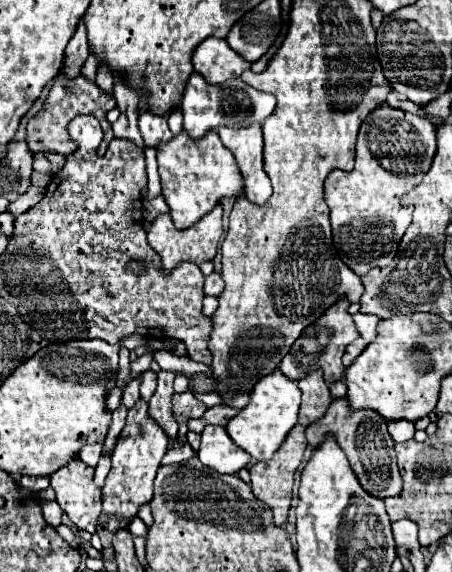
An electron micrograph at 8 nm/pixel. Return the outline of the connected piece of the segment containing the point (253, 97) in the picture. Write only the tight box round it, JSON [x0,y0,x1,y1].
[181,73,275,139]

